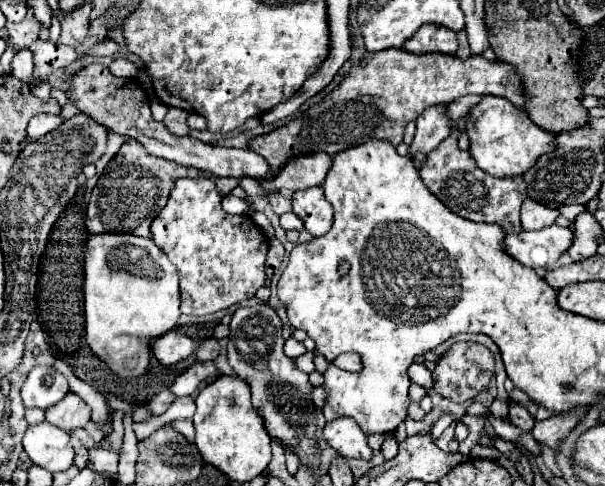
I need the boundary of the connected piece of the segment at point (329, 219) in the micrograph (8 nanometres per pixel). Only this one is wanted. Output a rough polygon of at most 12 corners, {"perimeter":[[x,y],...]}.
{"perimeter":[[320,186],[294,192],[294,214],[312,236],[332,228],[334,210]]}

